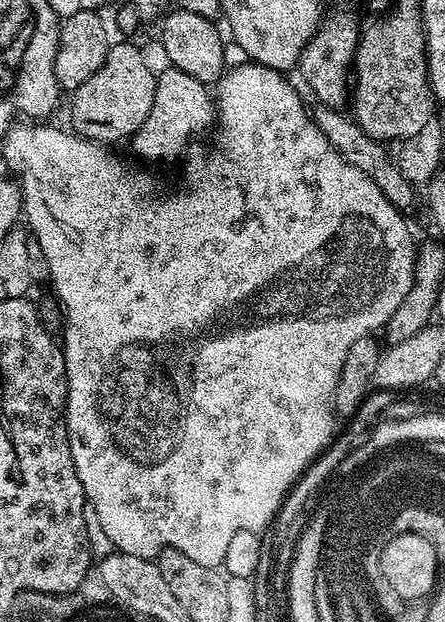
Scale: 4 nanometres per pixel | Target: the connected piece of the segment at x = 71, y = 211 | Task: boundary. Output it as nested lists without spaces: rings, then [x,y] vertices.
[[[247,64],[247,65],[244,65],[244,66],[236,66],[236,67],[233,67],[233,68],[230,68],[230,69],[227,69],[227,70],[226,70],[226,71],[225,71],[225,73],[223,73],[223,75],[222,75],[222,77],[221,77],[221,79],[220,79],[220,81],[219,81],[219,82],[218,82],[218,83],[217,83],[217,86],[216,86],[216,89],[218,89],[218,94],[217,94],[217,90],[216,90],[216,110],[217,110],[217,113],[218,113],[218,114],[219,114],[219,115],[220,115],[220,126],[221,126],[221,122],[222,122],[222,131],[220,131],[220,132],[219,132],[219,134],[218,134],[218,143],[216,143],[216,144],[215,144],[215,146],[214,146],[214,147],[212,147],[212,148],[211,148],[211,150],[210,150],[210,151],[208,151],[208,152],[207,152],[207,154],[194,154],[194,155],[192,155],[192,154],[193,154],[193,153],[191,153],[191,154],[190,154],[190,155],[189,155],[189,157],[187,157],[187,158],[186,158],[186,159],[185,159],[185,162],[186,162],[186,161],[187,161],[187,162],[186,162],[186,183],[184,183],[184,184],[183,184],[183,186],[182,186],[182,190],[174,190],[174,191],[172,191],[172,192],[171,192],[171,194],[157,194],[157,192],[156,192],[156,191],[154,191],[154,178],[153,178],[153,176],[152,176],[152,175],[150,175],[150,174],[149,174],[149,172],[148,172],[148,171],[146,171],[146,170],[137,170],[137,168],[136,168],[136,167],[134,167],[134,166],[129,166],[129,164],[128,164],[128,163],[126,163],[126,162],[121,162],[121,160],[120,160],[120,159],[118,159],[118,158],[117,158],[117,156],[116,156],[116,155],[114,155],[114,154],[113,154],[113,152],[112,152],[112,151],[110,151],[110,150],[113,150],[113,149],[110,149],[110,148],[107,148],[107,147],[106,147],[106,146],[105,146],[105,145],[101,145],[101,147],[100,147],[100,149],[98,149],[98,190],[66,190],[66,198],[22,198],[22,212],[23,212],[23,215],[24,215],[24,222],[27,222],[27,224],[26,224],[26,223],[25,223],[25,225],[26,225],[26,226],[27,226],[27,227],[28,227],[28,230],[29,230],[29,233],[30,233],[30,234],[31,234],[31,235],[32,235],[32,237],[34,237],[34,239],[35,239],[35,240],[36,240],[36,241],[37,241],[37,242],[38,242],[38,243],[39,243],[39,244],[40,244],[40,252],[41,252],[41,253],[42,253],[42,261],[43,261],[43,263],[44,263],[44,266],[45,266],[45,269],[47,269],[47,268],[48,268],[48,269],[50,269],[50,278],[51,278],[51,280],[52,280],[52,281],[54,281],[54,290],[55,290],[55,292],[56,292],[56,293],[58,293],[58,298],[59,298],[59,300],[60,300],[60,301],[62,301],[62,310],[63,310],[63,312],[64,312],[64,313],[66,313],[66,342],[65,342],[65,338],[64,338],[64,345],[63,345],[63,346],[62,346],[62,355],[64,355],[64,356],[65,356],[65,357],[66,357],[66,435],[67,435],[67,436],[68,436],[68,440],[69,440],[69,441],[70,441],[70,451],[71,451],[71,452],[72,452],[72,460],[73,460],[73,461],[74,461],[74,467],[75,467],[75,468],[76,468],[76,476],[80,476],[80,484],[81,484],[81,485],[82,485],[82,487],[83,487],[83,488],[84,488],[84,492],[85,492],[85,493],[86,493],[86,501],[87,501],[87,503],[89,503],[89,505],[92,505],[92,506],[94,506],[94,507],[95,507],[95,508],[96,508],[96,516],[97,516],[97,517],[98,517],[98,518],[99,518],[99,520],[100,520],[100,528],[104,528],[104,536],[108,536],[108,540],[109,540],[109,541],[110,541],[110,545],[111,545],[111,547],[113,547],[113,549],[114,549],[114,550],[115,550],[115,551],[117,551],[117,553],[119,553],[119,554],[127,554],[127,555],[128,555],[128,556],[140,556],[140,557],[141,557],[141,558],[148,558],[148,559],[151,559],[151,560],[154,560],[154,559],[157,559],[157,556],[158,556],[158,553],[160,553],[160,552],[161,552],[161,551],[162,551],[162,550],[167,550],[167,549],[168,549],[168,547],[170,547],[170,546],[171,546],[171,547],[172,547],[172,548],[176,548],[176,549],[177,549],[177,550],[179,550],[179,551],[180,551],[180,552],[184,552],[184,556],[189,556],[189,557],[190,557],[190,558],[191,558],[191,559],[192,559],[192,560],[196,560],[196,564],[204,564],[204,565],[205,565],[205,566],[213,566],[213,567],[215,567],[215,568],[218,568],[218,567],[221,567],[221,566],[222,566],[222,565],[223,565],[223,563],[225,563],[225,560],[226,560],[226,553],[227,553],[227,552],[228,552],[228,544],[232,544],[232,536],[236,536],[236,532],[252,532],[252,533],[253,533],[253,534],[258,534],[258,533],[259,533],[259,532],[262,532],[262,529],[264,529],[264,528],[265,528],[265,526],[266,526],[266,525],[267,525],[267,526],[266,526],[266,528],[267,528],[267,527],[269,527],[269,526],[270,526],[270,525],[271,525],[271,523],[273,523],[273,522],[274,522],[274,521],[275,521],[275,518],[276,518],[276,517],[277,517],[277,515],[278,515],[278,512],[279,512],[279,510],[280,510],[280,509],[281,509],[281,507],[282,507],[282,503],[283,503],[283,499],[284,499],[284,498],[286,498],[286,496],[287,496],[287,495],[288,495],[288,494],[289,494],[289,493],[290,493],[290,491],[291,491],[291,489],[292,489],[292,487],[293,487],[293,486],[294,486],[294,485],[295,485],[295,483],[296,483],[296,482],[298,482],[298,480],[299,480],[299,479],[300,479],[300,478],[301,478],[301,476],[302,476],[302,475],[303,475],[303,474],[304,474],[304,473],[306,473],[306,471],[307,471],[307,470],[308,470],[308,469],[309,469],[309,468],[310,468],[310,467],[311,467],[311,465],[312,465],[312,463],[313,463],[313,462],[314,462],[314,461],[315,461],[315,459],[317,459],[317,458],[318,458],[318,457],[319,457],[319,455],[321,455],[321,454],[322,454],[322,453],[323,453],[323,451],[325,451],[325,450],[326,450],[326,449],[327,449],[327,447],[329,447],[329,446],[330,446],[330,445],[331,445],[331,442],[332,442],[332,439],[333,439],[333,438],[334,438],[334,437],[335,437],[335,434],[336,434],[336,431],[335,431],[335,432],[334,432],[334,420],[335,420],[335,421],[336,421],[336,413],[335,413],[335,410],[334,410],[334,393],[335,393],[335,392],[336,392],[336,386],[337,386],[337,378],[338,378],[338,377],[339,377],[339,376],[340,376],[340,370],[341,370],[341,365],[342,365],[342,364],[344,364],[344,360],[345,360],[345,357],[346,357],[346,356],[347,356],[347,355],[348,355],[348,348],[351,348],[351,346],[352,346],[352,344],[355,344],[355,343],[356,343],[356,340],[360,340],[360,338],[361,338],[361,337],[364,337],[364,336],[366,336],[366,335],[373,335],[373,334],[374,334],[374,333],[375,333],[375,332],[376,332],[376,331],[374,331],[374,330],[378,330],[378,331],[381,331],[381,330],[382,330],[382,329],[383,329],[383,327],[385,327],[385,325],[386,325],[386,322],[387,322],[387,320],[389,320],[389,319],[390,319],[390,317],[391,317],[391,316],[392,316],[392,312],[396,312],[396,308],[400,308],[400,304],[401,304],[401,302],[402,302],[402,301],[404,301],[404,296],[408,296],[408,288],[412,288],[412,284],[413,284],[413,283],[414,283],[414,256],[415,256],[415,253],[416,253],[416,241],[415,241],[415,242],[414,242],[414,238],[413,238],[413,236],[412,236],[412,235],[410,235],[410,230],[409,230],[409,228],[408,228],[408,227],[406,227],[406,222],[405,222],[405,220],[404,220],[404,219],[402,219],[402,218],[405,218],[405,217],[404,217],[404,214],[403,214],[403,211],[401,211],[401,210],[397,210],[397,209],[396,209],[396,208],[395,208],[395,206],[394,206],[394,205],[393,205],[393,204],[391,204],[391,203],[390,203],[390,202],[389,202],[389,201],[388,201],[388,200],[387,200],[387,198],[386,198],[386,197],[385,197],[385,196],[384,196],[384,192],[380,192],[380,188],[376,188],[376,184],[375,184],[375,183],[374,183],[374,181],[373,181],[373,180],[372,180],[372,179],[371,179],[371,178],[369,178],[369,177],[368,177],[368,176],[364,176],[364,172],[360,172],[360,168],[356,168],[356,167],[355,167],[355,166],[353,166],[353,165],[352,165],[352,164],[348,164],[348,163],[347,163],[347,162],[346,162],[346,161],[345,161],[345,160],[344,160],[344,156],[340,156],[340,152],[336,152],[336,148],[332,148],[332,144],[328,144],[328,136],[324,136],[324,132],[320,132],[320,128],[319,128],[319,127],[318,127],[318,126],[317,126],[317,125],[316,125],[316,124],[315,124],[315,123],[314,123],[314,120],[313,120],[313,117],[312,117],[312,114],[311,114],[311,111],[310,111],[310,110],[309,110],[309,109],[308,109],[308,110],[307,110],[307,111],[306,111],[306,106],[305,106],[305,104],[304,104],[304,103],[302,103],[302,98],[301,98],[301,96],[300,96],[300,95],[298,95],[298,94],[297,94],[297,92],[296,92],[296,91],[294,91],[294,86],[293,86],[293,84],[292,84],[292,83],[290,83],[290,82],[289,82],[289,80],[288,80],[288,79],[286,79],[286,78],[289,78],[289,77],[287,77],[287,75],[286,75],[286,74],[285,74],[285,73],[283,73],[283,71],[281,71],[281,70],[273,70],[273,69],[272,69],[272,68],[268,68],[268,67],[267,67],[267,66],[259,66],[259,65],[257,65],[257,64]]]

